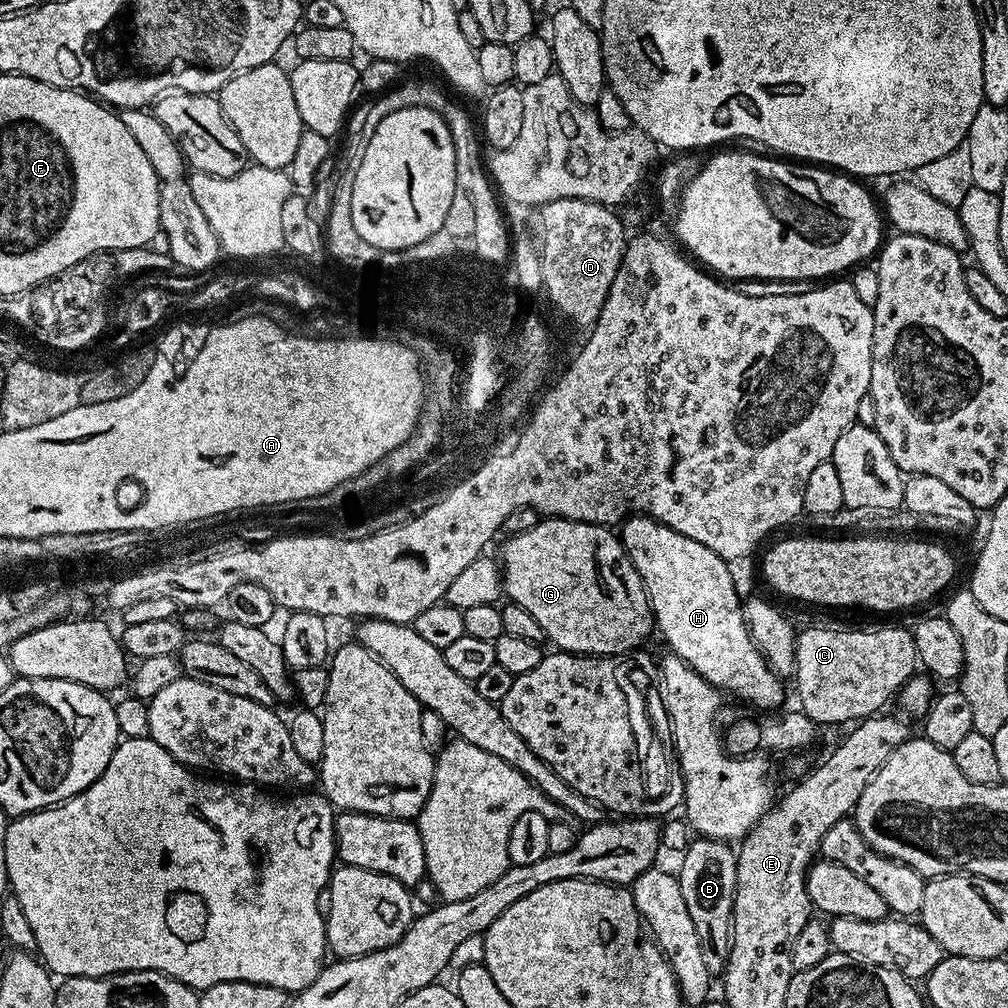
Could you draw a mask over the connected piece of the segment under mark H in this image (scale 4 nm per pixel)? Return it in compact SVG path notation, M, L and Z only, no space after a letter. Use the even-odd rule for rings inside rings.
M643 514L629 515L619 525L618 535L634 570L638 570L642 578L655 627L672 647L669 648L671 655L686 661L702 679L720 689L721 693L728 695L729 692L756 708L779 709L779 704L784 700L781 677L768 665L768 659L752 641L748 624L744 620L742 595L736 589L736 580L728 569L731 568L729 561L714 554L714 550L706 550L702 542L694 542L694 538L686 538L686 534L678 534L678 530L670 530L670 526Z

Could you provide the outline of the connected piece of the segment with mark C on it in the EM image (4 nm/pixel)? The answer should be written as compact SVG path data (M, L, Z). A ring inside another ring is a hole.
M808 628L805 632L801 631L796 637L796 667L794 677L796 676L796 692L800 695L799 707L810 717L818 726L824 724L848 724L859 722L869 716L875 716L881 711L880 708L888 699L895 697L901 686L910 679L917 671L918 661L916 658L916 647L911 631L904 628L856 628L853 632L847 632L844 628Z

